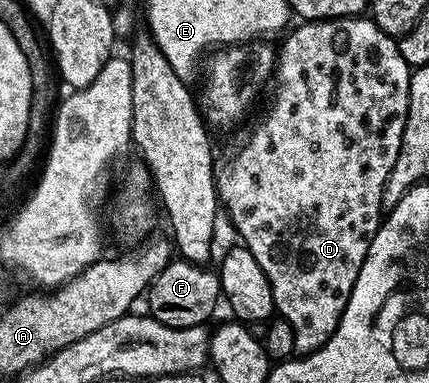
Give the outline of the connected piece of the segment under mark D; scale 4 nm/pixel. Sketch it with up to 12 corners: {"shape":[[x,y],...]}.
{"shape":[[303,21],[216,174],[296,351],[382,225],[412,67]]}

